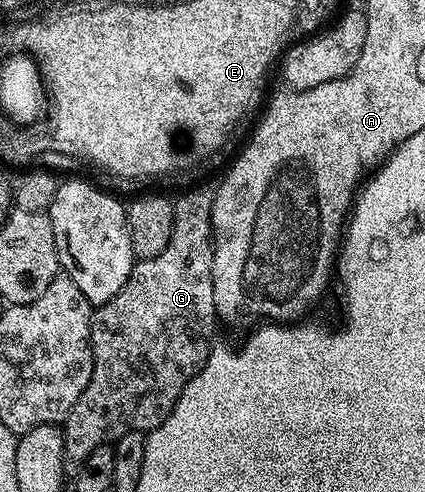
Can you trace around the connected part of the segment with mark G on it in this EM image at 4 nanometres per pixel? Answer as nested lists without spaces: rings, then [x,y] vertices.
[[[188,190],[173,201],[174,228],[170,244],[153,258],[141,258],[133,265],[126,284],[114,300],[92,311],[92,359],[94,368],[86,392],[78,396],[78,404],[64,417],[64,465],[75,472],[94,452],[109,440],[126,436],[126,432],[153,430],[174,408],[182,388],[204,367],[213,345],[212,333],[218,327],[214,304],[212,275],[212,194],[204,190]]]

